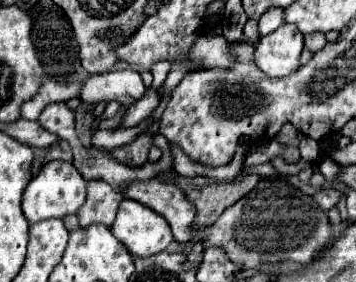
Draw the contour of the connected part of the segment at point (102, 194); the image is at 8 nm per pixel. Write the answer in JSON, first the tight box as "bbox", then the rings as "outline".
{"bbox":[76,179,124,227],"outline":[[[90,179],[88,181],[88,199],[76,213],[80,219],[80,227],[92,225],[92,223],[102,223],[106,227],[112,227],[122,199],[124,197],[120,195],[116,187],[108,185],[106,181]]]}

